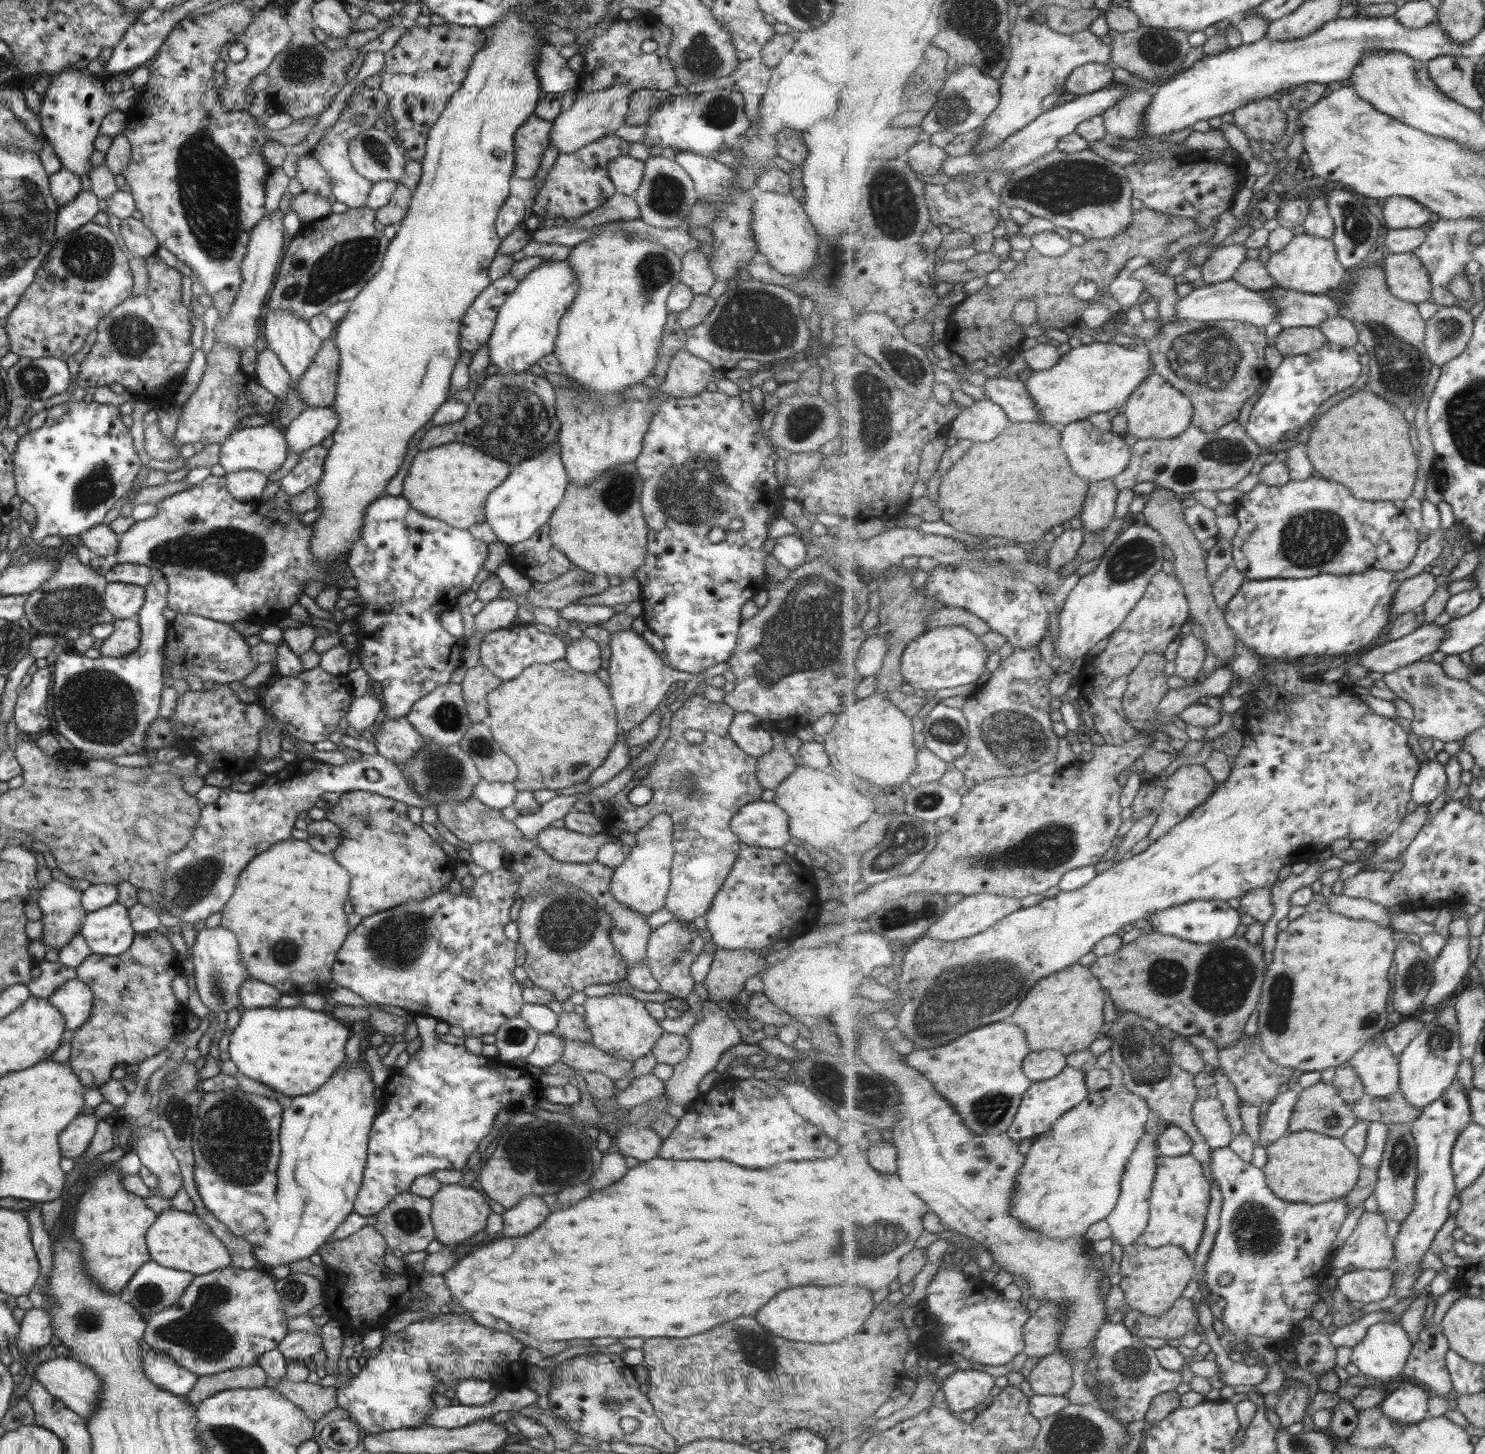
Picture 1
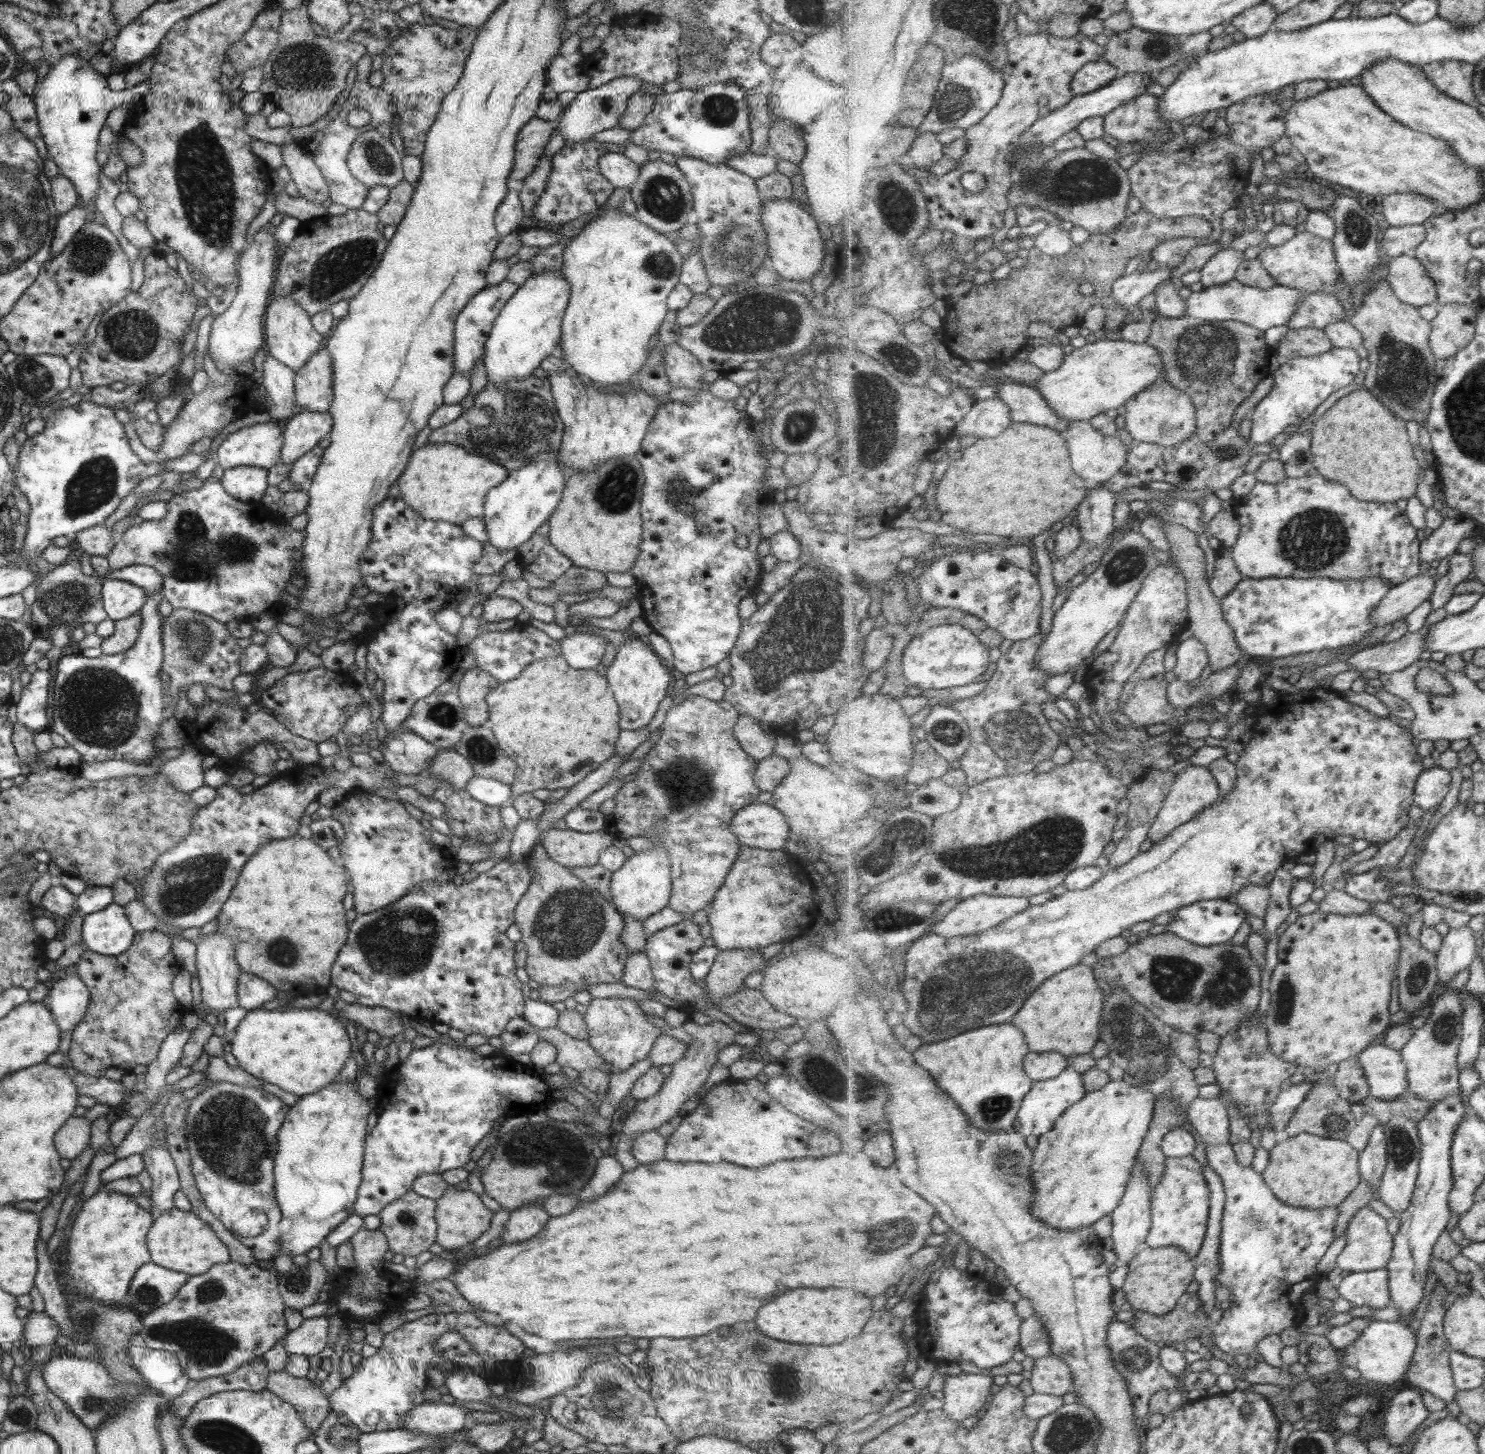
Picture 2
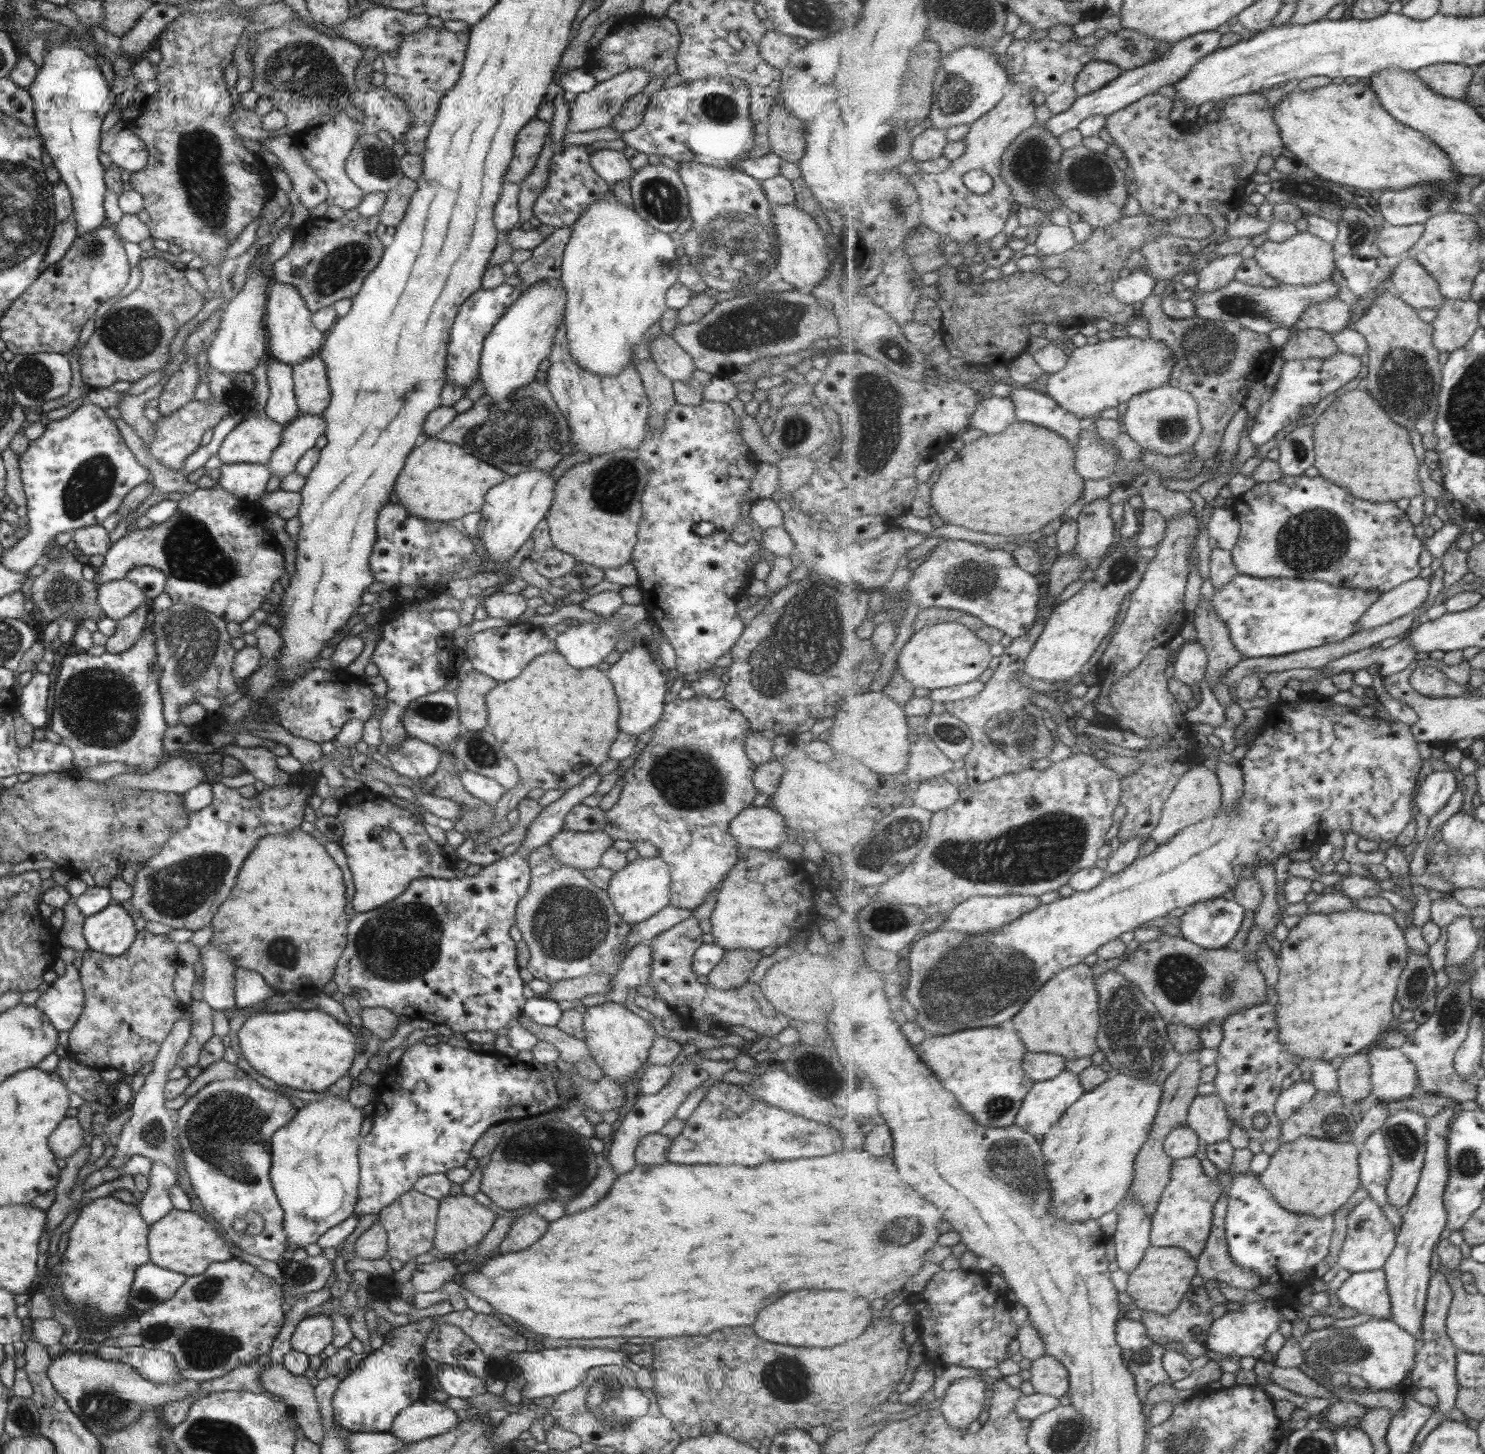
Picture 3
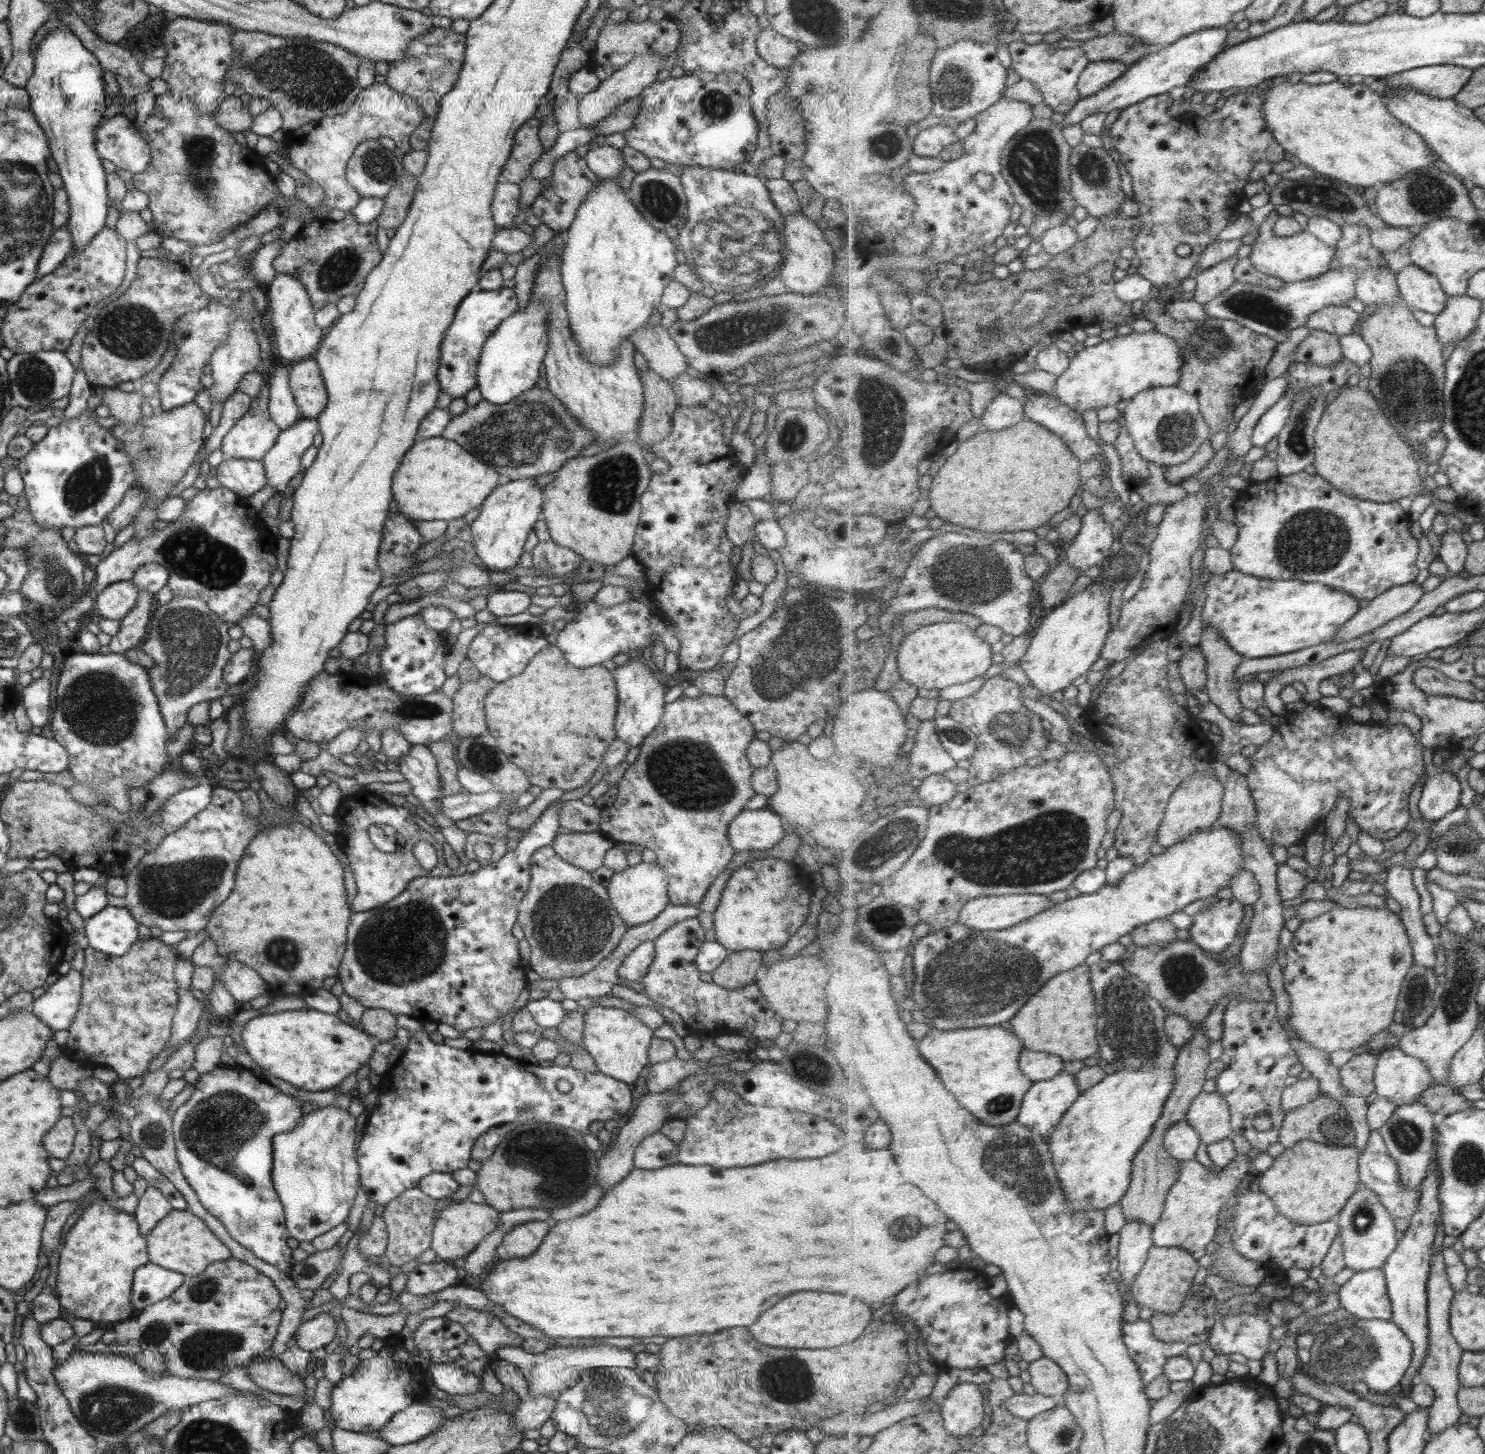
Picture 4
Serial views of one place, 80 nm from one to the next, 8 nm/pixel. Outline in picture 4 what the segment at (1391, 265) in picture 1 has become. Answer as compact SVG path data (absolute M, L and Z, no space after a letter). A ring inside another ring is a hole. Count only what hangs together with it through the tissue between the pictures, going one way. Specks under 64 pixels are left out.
M1407 265L1396 273L1400 295L1412 310L1418 309L1429 314L1443 313L1450 295L1443 290L1440 280L1417 265Z

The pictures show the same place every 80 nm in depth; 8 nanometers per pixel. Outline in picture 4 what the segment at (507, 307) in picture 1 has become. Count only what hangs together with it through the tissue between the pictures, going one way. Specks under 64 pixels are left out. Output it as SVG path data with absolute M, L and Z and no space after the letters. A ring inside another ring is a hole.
M530 296L525 308L516 309L513 314L504 318L486 338L476 368L476 387L484 401L494 405L505 404L514 396L535 386L541 362L546 354L547 321L547 310Z

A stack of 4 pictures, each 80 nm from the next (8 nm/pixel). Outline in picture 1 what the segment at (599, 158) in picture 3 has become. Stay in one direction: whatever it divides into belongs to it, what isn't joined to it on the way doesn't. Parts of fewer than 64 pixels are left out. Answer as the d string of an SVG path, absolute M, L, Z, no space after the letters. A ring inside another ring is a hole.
M628 154L611 158L607 163L607 176L616 192L633 197L643 179L643 162L634 160Z

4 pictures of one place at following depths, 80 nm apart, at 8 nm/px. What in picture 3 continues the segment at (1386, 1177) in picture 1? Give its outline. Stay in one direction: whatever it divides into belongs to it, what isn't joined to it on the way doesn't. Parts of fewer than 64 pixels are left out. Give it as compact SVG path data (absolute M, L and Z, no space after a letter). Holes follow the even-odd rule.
M1399 1110L1391 1115L1382 1127L1382 1134L1386 1138L1387 1146L1392 1158L1391 1178L1388 1182L1390 1204L1397 1207L1407 1207L1415 1196L1418 1182L1421 1178L1423 1165L1426 1161L1427 1130L1430 1118L1414 1110Z

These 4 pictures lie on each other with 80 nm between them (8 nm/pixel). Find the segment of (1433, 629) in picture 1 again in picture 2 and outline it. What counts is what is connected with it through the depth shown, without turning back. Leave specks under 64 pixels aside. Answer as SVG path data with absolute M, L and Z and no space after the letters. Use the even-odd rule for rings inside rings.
M1425 625L1419 632L1406 633L1394 642L1365 648L1343 660L1355 668L1355 672L1377 670L1391 674L1405 670L1418 663L1421 654L1427 651L1428 628L1430 626Z

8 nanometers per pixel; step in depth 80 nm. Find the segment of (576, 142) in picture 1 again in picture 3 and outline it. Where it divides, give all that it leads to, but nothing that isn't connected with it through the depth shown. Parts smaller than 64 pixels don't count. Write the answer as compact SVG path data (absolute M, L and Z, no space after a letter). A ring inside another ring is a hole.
M631 67L625 73L617 74L603 82L598 82L588 92L579 94L569 104L569 120L566 126L566 132L585 132L586 130L595 130L596 128L609 127L612 124L613 117L619 114L623 104L635 94L642 92L647 86L651 73L647 69Z

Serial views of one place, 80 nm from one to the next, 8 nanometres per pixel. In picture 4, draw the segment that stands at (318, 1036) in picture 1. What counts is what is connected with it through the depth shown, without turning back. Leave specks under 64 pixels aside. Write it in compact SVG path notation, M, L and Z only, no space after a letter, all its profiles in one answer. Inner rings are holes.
M289 1010L257 1016L245 1023L239 1031L245 1051L261 1071L264 1070L297 1089L321 1092L337 1086L347 1074L356 1073L363 1063L369 1060L375 1047L370 1041L371 1036L339 1022L341 1020L337 1016L321 1014L315 1010Z

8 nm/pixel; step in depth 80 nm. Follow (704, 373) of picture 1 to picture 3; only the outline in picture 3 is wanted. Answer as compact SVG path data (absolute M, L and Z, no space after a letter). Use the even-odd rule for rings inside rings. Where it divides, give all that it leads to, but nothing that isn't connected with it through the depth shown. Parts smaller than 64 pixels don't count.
M659 334L651 341L650 357L656 369L670 381L686 382L690 380L696 366L693 359L669 335Z

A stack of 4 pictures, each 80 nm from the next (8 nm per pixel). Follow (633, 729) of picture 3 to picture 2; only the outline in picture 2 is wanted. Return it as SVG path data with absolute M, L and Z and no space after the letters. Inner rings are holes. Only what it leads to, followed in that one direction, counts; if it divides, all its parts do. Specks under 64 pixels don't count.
M632 635L615 650L613 663L604 677L619 707L618 727L630 731L645 727L653 718L659 702L665 698L671 672L668 665L648 647L645 639Z

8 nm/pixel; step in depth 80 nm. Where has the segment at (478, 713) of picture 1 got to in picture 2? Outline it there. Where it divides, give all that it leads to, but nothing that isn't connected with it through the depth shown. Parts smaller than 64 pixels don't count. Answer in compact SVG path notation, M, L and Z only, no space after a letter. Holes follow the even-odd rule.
M479 667L464 671L458 686L458 699L464 710L464 722L469 727L487 723L488 710L484 699L499 684L488 672Z

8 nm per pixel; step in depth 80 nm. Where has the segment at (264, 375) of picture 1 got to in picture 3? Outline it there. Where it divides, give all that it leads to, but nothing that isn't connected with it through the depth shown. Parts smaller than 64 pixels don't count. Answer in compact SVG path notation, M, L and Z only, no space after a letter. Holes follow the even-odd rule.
M269 358L266 363L266 381L268 397L264 413L277 424L290 423L301 414L292 389L292 367Z

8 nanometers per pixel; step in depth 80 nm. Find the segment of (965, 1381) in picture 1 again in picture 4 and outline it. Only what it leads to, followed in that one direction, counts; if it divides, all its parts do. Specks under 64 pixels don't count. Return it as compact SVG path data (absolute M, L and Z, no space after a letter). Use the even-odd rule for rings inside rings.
M973 1382L957 1383L941 1400L946 1429L955 1436L968 1437L981 1426L985 1418L985 1400L979 1384Z

